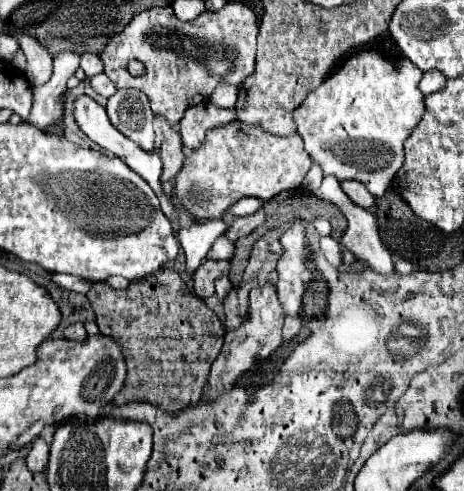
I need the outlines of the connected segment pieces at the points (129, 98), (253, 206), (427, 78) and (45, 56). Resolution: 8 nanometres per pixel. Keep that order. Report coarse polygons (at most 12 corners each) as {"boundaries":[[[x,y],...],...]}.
{"boundaries":[[[118,90],[106,112],[114,128],[154,152],[154,112],[140,90]],[[242,198],[228,208],[234,216],[250,216],[262,204],[258,198]],[[424,72],[418,88],[424,96],[444,88],[440,72]],[[27,33],[20,40],[32,84],[44,84],[53,70],[53,57]]]}

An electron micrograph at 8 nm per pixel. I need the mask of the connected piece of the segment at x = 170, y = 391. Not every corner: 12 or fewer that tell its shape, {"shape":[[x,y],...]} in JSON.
{"shape":[[180,274],[86,296],[128,366],[116,406],[200,402],[226,328]]}

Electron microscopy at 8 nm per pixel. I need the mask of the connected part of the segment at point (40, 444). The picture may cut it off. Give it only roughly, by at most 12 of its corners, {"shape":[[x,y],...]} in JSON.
{"shape":[[38,438],[26,458],[30,472],[44,472],[48,444]]}

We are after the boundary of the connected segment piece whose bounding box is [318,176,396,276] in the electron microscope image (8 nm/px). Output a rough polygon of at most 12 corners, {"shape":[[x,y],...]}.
{"shape":[[324,176],[318,198],[348,218],[338,240],[358,262],[382,276],[394,276],[392,254],[378,236],[372,212]]}

